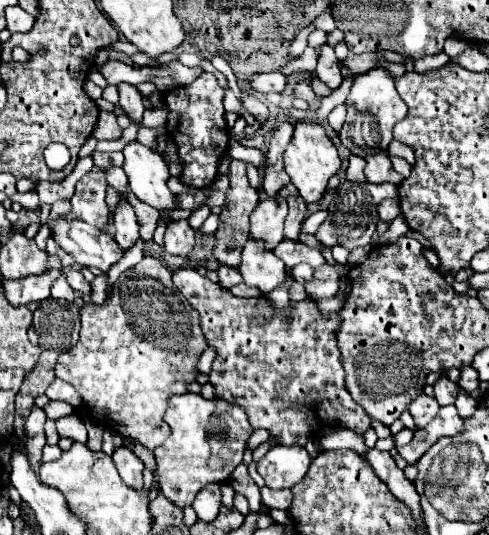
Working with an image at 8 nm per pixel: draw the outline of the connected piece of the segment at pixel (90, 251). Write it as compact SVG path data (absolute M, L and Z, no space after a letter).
M57 219L53 235L59 247L71 253L75 261L83 267L97 267L101 271L109 271L109 267L123 257L123 251L107 231L101 231L79 219Z

